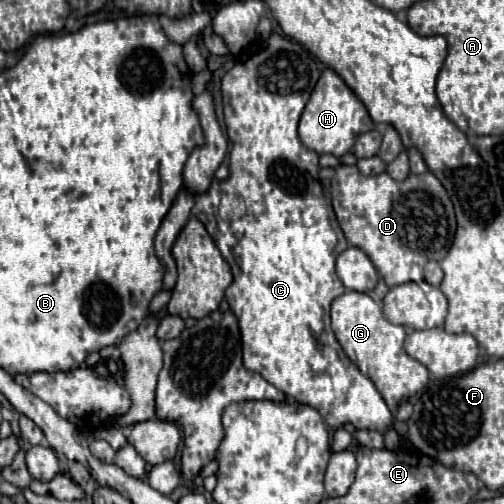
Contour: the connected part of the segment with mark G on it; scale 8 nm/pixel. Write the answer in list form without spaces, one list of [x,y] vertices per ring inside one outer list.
[[[345,291],[331,305],[331,329],[343,347],[345,355],[359,367],[359,371],[373,381],[387,407],[395,413],[401,401],[424,389],[429,381],[425,365],[403,351],[405,327],[393,325],[383,317],[383,309],[367,293]]]

